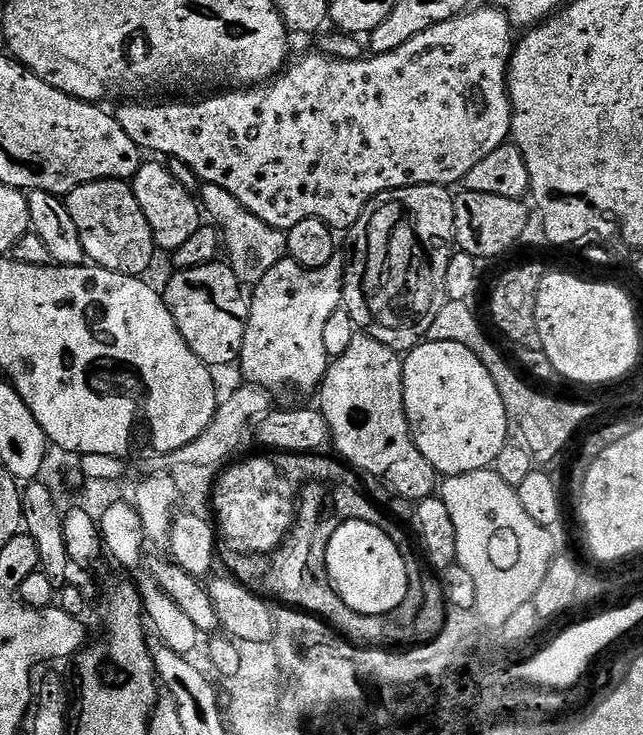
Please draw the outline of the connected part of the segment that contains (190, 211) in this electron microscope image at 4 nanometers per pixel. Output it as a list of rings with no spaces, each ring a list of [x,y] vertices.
[[[141,163],[136,175],[130,181],[134,198],[138,198],[138,206],[142,206],[142,214],[146,214],[146,222],[150,222],[152,237],[157,249],[171,254],[180,248],[202,226],[202,208],[197,197],[192,196],[176,181],[176,176],[168,168],[160,164]]]

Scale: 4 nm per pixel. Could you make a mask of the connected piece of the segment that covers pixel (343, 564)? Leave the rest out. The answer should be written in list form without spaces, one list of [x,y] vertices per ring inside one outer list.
[[[348,521],[339,526],[330,538],[325,562],[329,578],[342,602],[358,614],[387,617],[396,612],[407,597],[406,564],[398,546],[378,526],[369,522]]]

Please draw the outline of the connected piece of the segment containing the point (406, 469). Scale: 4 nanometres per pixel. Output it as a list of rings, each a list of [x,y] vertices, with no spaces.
[[[357,331],[350,347],[329,363],[328,372],[318,389],[319,396],[318,410],[326,418],[326,426],[332,435],[331,447],[336,448],[335,455],[345,465],[353,464],[358,471],[381,480],[394,495],[401,496],[407,502],[424,500],[437,491],[438,474],[434,466],[422,458],[422,450],[418,450],[406,418],[404,362],[401,353],[378,342],[378,338],[370,338],[365,332]]]

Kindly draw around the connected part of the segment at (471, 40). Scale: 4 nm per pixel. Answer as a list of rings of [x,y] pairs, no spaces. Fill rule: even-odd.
[[[476,6],[453,20],[430,26],[430,30],[422,30],[422,34],[398,46],[398,50],[390,50],[386,54],[368,54],[359,60],[340,60],[337,56],[329,56],[323,51],[312,52],[309,56],[298,57],[297,60],[295,57],[283,72],[262,84],[208,94],[205,95],[208,96],[205,100],[200,100],[197,104],[124,102],[117,107],[121,107],[120,109],[115,109],[114,115],[118,126],[122,126],[126,135],[145,153],[161,152],[162,155],[185,164],[200,182],[222,186],[222,190],[234,194],[234,198],[238,198],[238,202],[242,202],[242,206],[246,206],[246,210],[250,210],[254,218],[262,218],[262,222],[270,226],[287,230],[298,226],[298,222],[320,220],[333,230],[351,230],[358,222],[362,210],[378,194],[423,184],[459,185],[466,178],[466,174],[470,174],[470,170],[474,170],[474,166],[478,166],[478,162],[486,158],[486,154],[509,143],[512,134],[512,99],[508,97],[508,63],[512,61],[513,47],[514,29],[508,21],[508,15],[499,8]]]

